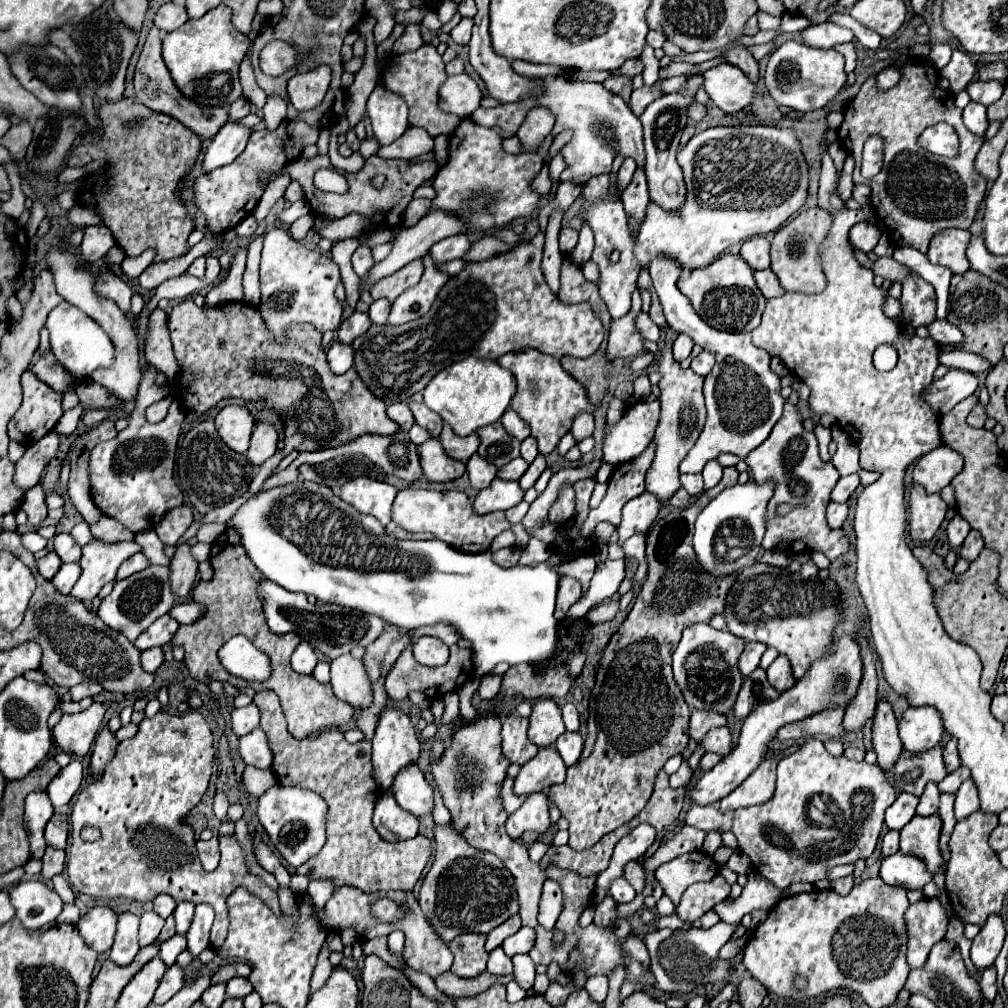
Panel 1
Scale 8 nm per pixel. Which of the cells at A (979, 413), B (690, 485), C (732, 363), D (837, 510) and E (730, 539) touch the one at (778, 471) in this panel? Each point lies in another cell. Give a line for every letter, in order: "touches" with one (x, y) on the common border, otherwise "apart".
A: apart
B: apart
C: touches (769, 432)
D: touches (826, 519)
E: touches (766, 505)

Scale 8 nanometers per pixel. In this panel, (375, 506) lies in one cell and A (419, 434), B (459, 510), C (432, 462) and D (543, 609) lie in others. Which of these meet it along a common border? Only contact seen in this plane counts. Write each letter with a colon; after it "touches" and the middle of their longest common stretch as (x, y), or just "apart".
A: apart
B: touches (393, 503)
C: apart
D: touches (360, 511)

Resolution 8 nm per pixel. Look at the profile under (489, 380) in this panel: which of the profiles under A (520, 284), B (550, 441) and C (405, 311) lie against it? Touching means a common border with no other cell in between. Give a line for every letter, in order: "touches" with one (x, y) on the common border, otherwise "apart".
A: touches (453, 363)
B: touches (513, 377)
C: apart

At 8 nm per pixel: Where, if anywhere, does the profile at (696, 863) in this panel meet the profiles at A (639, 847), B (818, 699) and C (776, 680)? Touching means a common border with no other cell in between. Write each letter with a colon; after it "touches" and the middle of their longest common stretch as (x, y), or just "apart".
A: apart
B: apart
C: apart

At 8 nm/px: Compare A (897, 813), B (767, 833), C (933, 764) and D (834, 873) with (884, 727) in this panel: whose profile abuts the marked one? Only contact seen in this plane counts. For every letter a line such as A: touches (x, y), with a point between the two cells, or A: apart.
A: apart
B: touches (880, 768)
C: touches (896, 761)
D: apart

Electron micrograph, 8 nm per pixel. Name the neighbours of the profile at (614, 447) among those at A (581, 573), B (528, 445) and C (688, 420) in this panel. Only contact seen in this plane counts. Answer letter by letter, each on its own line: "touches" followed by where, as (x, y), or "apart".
A: apart
B: apart
C: touches (659, 418)

